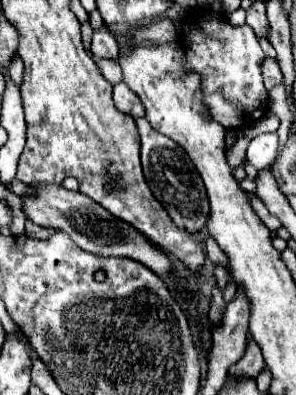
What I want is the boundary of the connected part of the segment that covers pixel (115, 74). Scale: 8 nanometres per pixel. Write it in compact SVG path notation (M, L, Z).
M92 56L92 60L96 62L96 66L102 70L104 78L110 82L110 84L118 84L122 82L122 70L120 70L120 64L116 60L98 60L96 56Z

